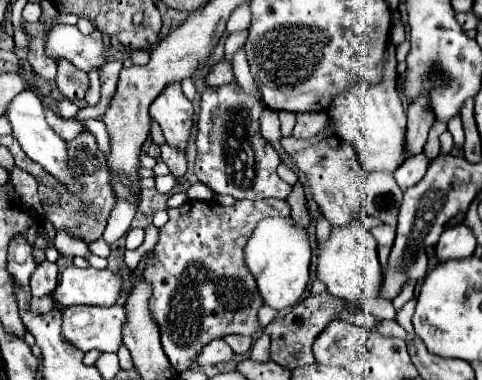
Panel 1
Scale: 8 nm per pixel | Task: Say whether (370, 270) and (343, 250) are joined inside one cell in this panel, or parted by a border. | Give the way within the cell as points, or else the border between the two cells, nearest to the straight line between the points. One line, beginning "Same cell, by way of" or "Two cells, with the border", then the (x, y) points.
Same cell, by way of (356, 262)

